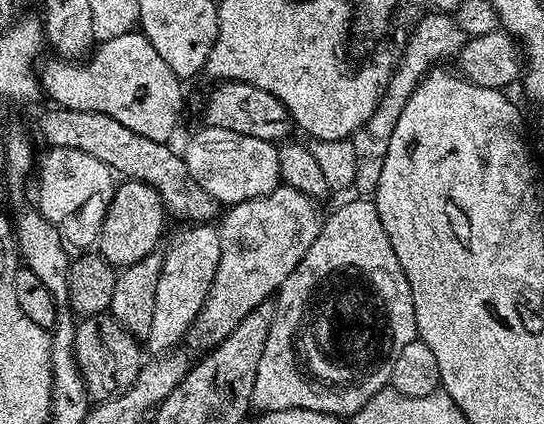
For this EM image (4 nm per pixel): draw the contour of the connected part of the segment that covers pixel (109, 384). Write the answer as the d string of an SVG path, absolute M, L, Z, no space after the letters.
M110 313L88 315L80 318L75 328L75 360L88 396L102 401L115 399L135 384L145 362L145 351L140 340L127 332Z

